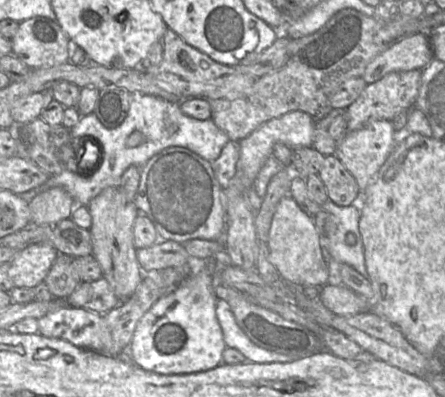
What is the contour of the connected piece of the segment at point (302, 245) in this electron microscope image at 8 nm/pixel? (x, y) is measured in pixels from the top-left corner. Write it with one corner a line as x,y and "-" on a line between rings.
291,196
276,206
267,239
269,259
286,281
302,286
323,287
333,282
333,271
321,254
319,233
314,223

